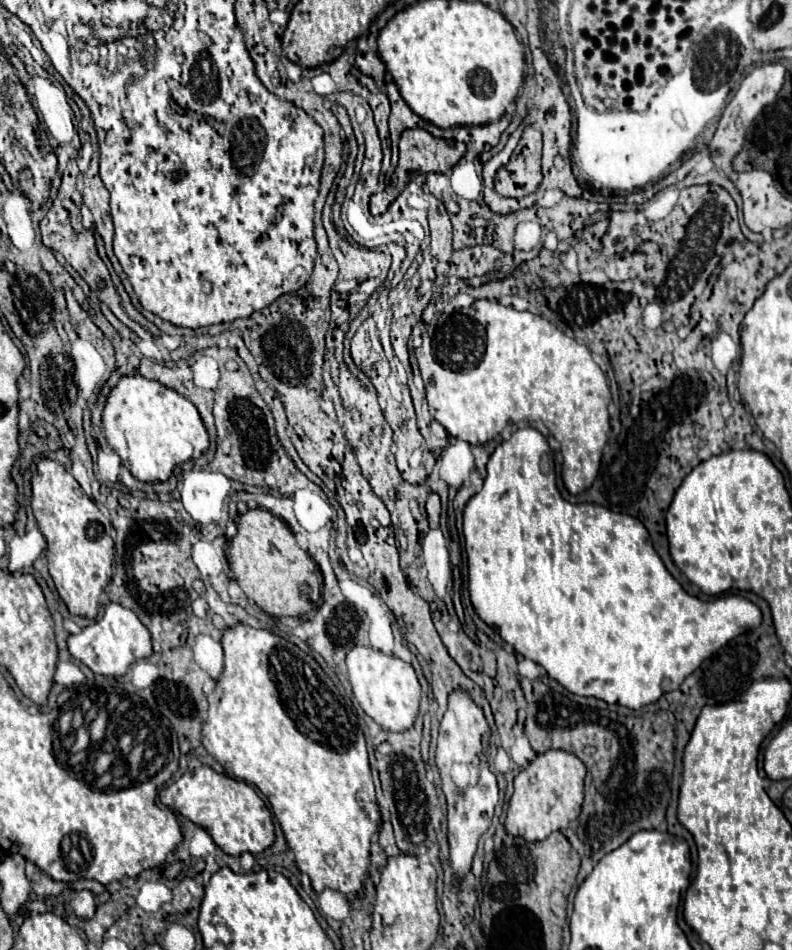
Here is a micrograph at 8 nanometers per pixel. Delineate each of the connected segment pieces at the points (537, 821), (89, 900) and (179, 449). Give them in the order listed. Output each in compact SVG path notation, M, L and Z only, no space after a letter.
M547 750L545 754L539 754L515 776L515 792L509 800L505 818L507 832L521 836L527 842L535 842L545 840L555 830L567 828L581 812L585 772L585 764L575 754L563 750Z
M81 890L75 892L75 896L71 898L71 908L79 918L93 918L97 904L95 904L95 894L89 890Z
M123 376L111 390L103 410L103 430L111 448L115 448L115 452L121 456L123 466L127 466L129 472L143 482L165 482L177 466L191 458L199 458L209 448L209 434L197 408L179 392L143 376Z

